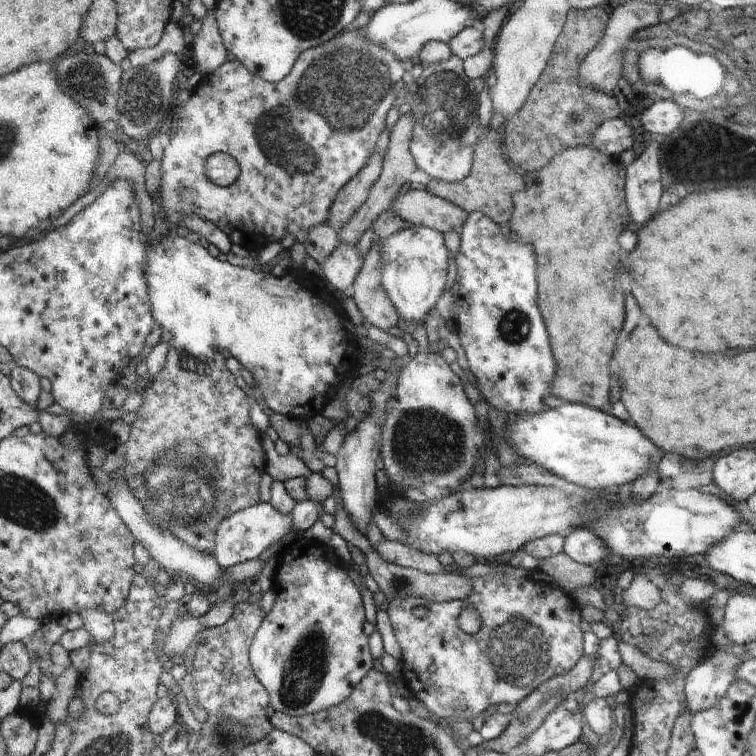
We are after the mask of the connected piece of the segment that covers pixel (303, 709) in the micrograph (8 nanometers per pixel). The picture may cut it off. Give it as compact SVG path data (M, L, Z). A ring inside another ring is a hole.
M326 548L310 552L284 550L278 558L276 580L284 592L276 591L276 604L265 614L263 624L255 632L249 646L251 667L258 682L268 692L269 703L275 711L297 717L338 706L353 693L372 668L368 642L366 638L360 638L364 636L362 628L366 620L364 604L348 571L348 567L338 562L336 556L330 556Z

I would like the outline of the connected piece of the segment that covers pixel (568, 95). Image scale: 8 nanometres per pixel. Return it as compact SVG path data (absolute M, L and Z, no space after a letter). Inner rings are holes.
M602 5L589 9L569 10L565 30L558 37L549 65L533 86L528 100L515 115L508 116L502 125L506 154L520 172L542 170L558 153L570 147L591 146L598 126L620 116L620 106L614 96L582 86L578 70L581 63L605 36L609 14Z

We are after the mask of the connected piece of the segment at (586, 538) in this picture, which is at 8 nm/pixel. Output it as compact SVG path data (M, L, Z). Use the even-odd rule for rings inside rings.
M577 528L565 537L564 553L576 562L592 566L604 560L609 551L606 542L594 530Z

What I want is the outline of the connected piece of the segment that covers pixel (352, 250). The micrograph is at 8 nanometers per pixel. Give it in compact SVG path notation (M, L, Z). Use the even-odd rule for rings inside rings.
M341 242L337 249L321 264L324 278L342 294L351 295L353 282L364 262L360 244Z

